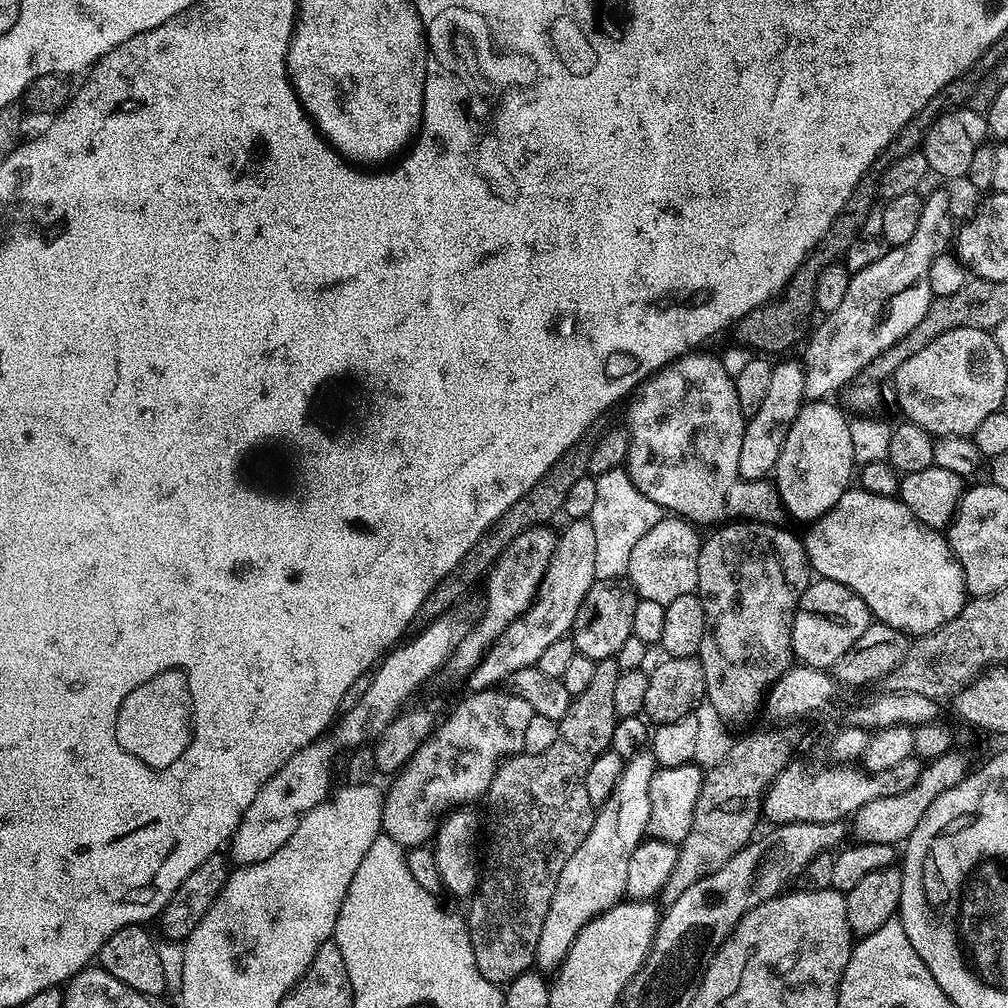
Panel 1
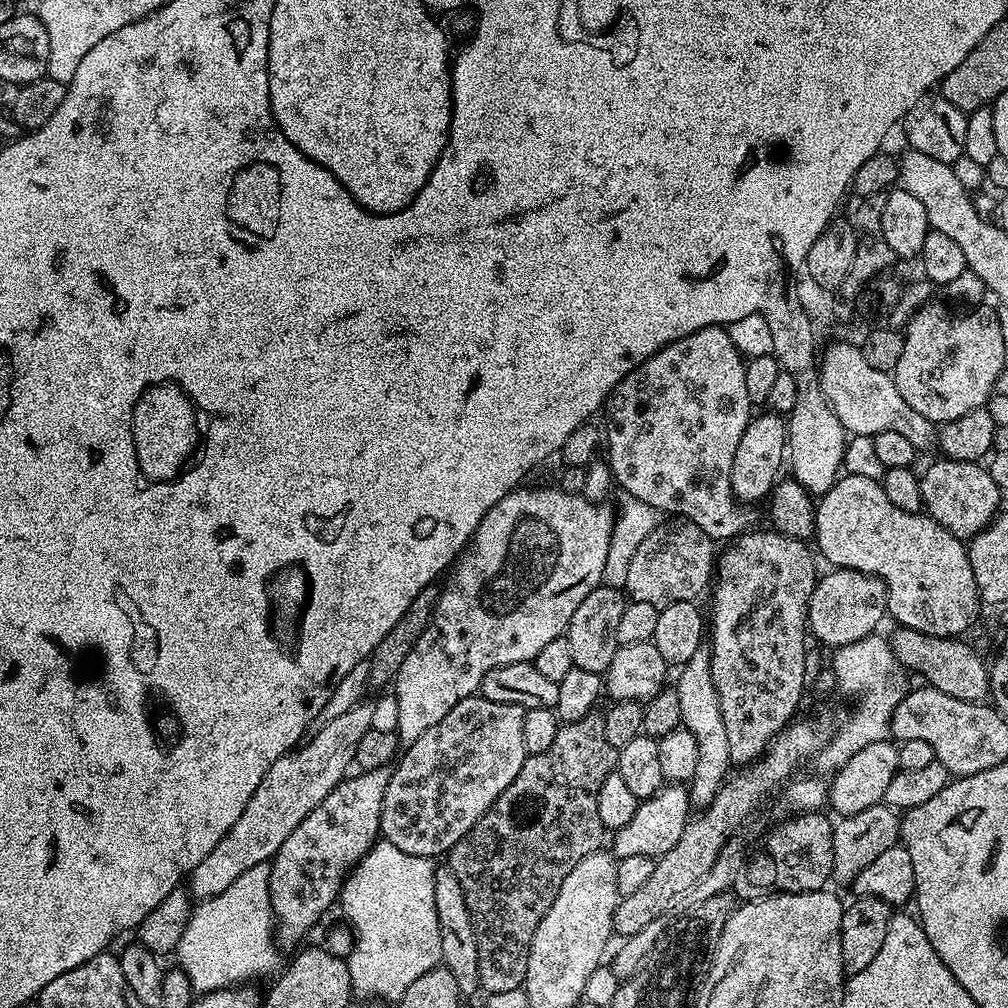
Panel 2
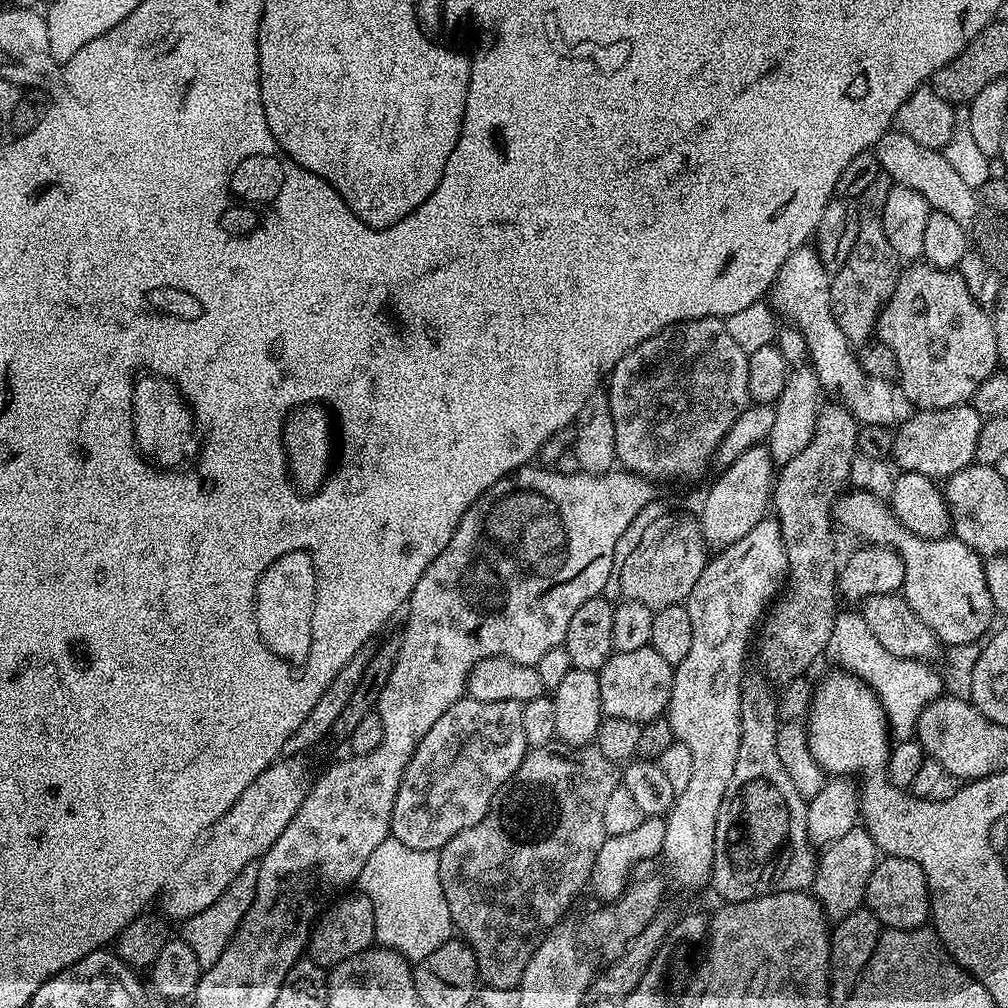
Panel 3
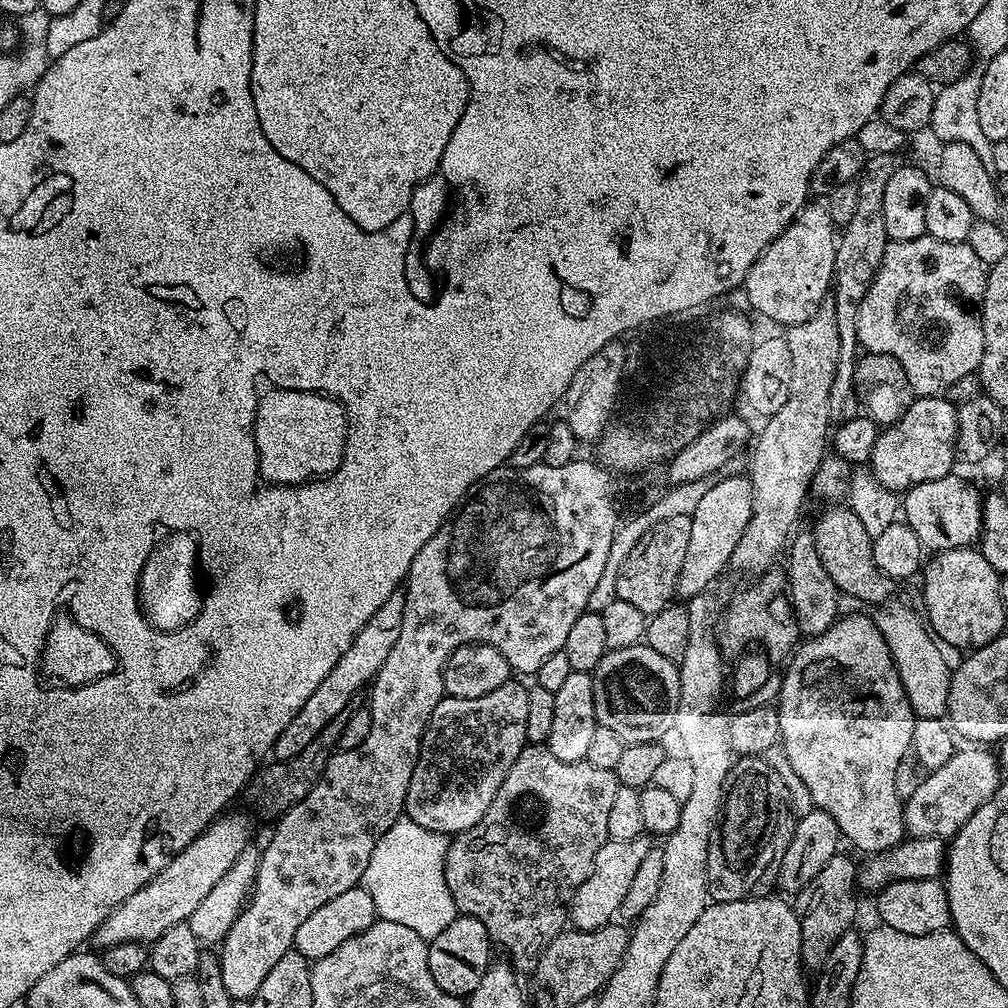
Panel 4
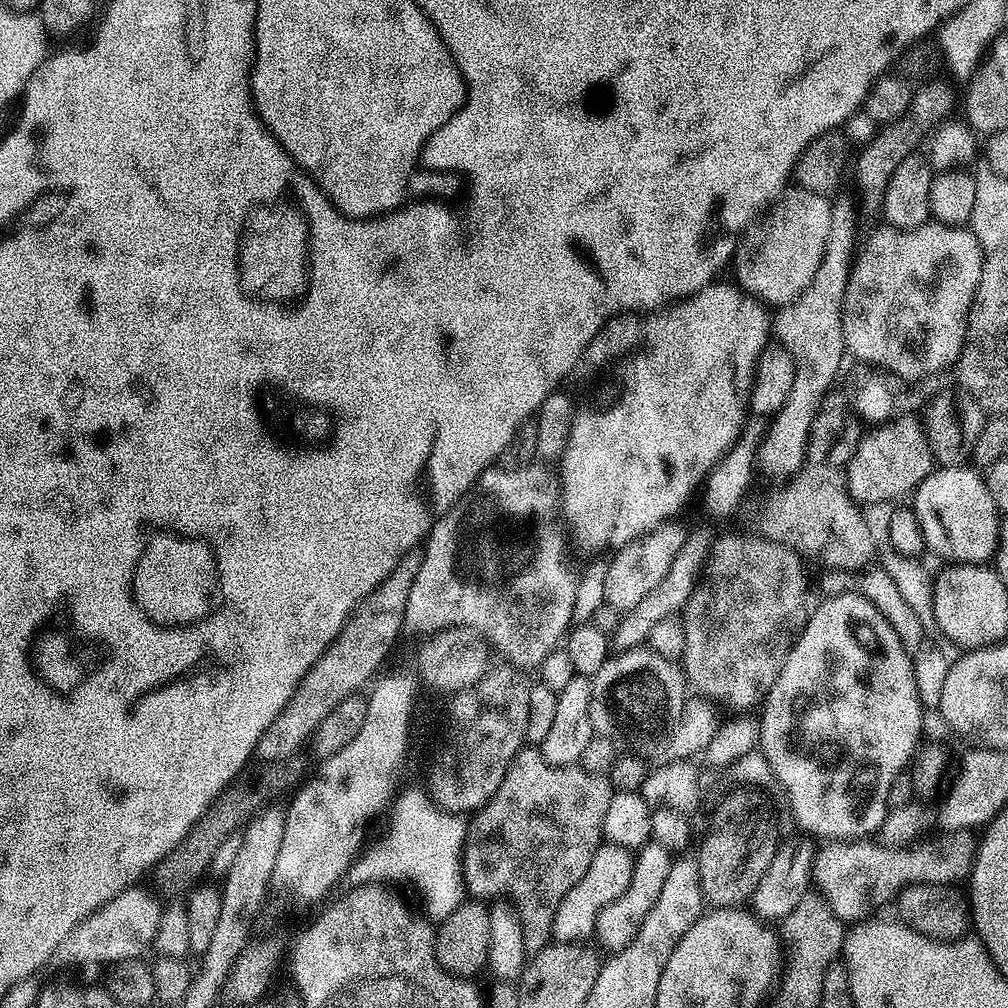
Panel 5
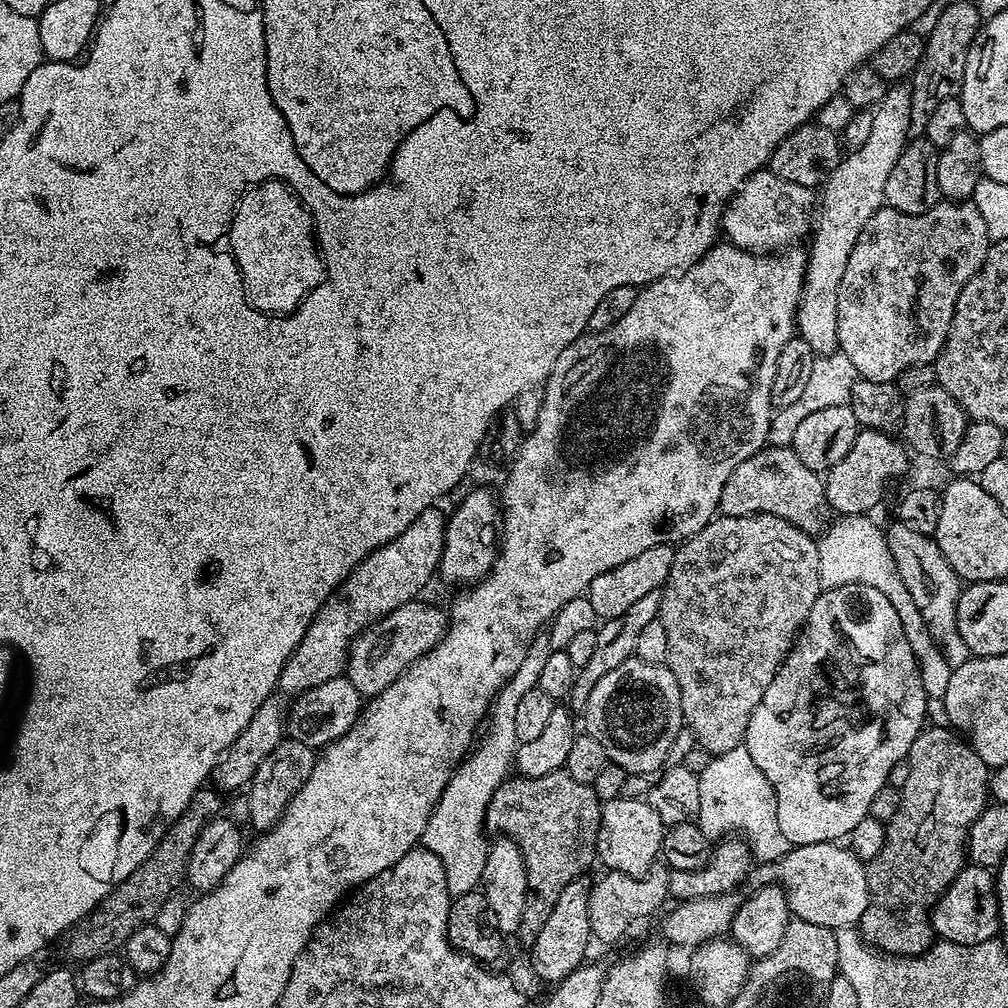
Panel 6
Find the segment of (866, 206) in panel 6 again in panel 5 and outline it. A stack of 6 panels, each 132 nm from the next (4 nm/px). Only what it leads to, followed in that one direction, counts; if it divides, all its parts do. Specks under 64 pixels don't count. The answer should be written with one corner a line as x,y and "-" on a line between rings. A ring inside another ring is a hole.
837,195
832,200
832,213
830,214
830,234
826,238
826,250
822,254
822,262
818,266
818,270
814,270
814,278
810,278
810,286
806,286
806,290
802,290
802,294
798,298
794,298
790,303
783,305
779,309
780,312
775,313
774,316
774,336
778,339
779,347
784,348
794,358
794,386
790,386
790,398
786,398
786,402
782,406
782,410
771,417
770,427
767,429
764,439
761,441
760,451
758,453
758,460
761,465
764,464
772,472
788,472
784,474
795,474
805,467
806,457
808,454
808,435
810,434
810,426
814,422
817,412
821,411
822,405
825,403
824,394
831,388
832,383
836,380
836,375
840,372
840,363
843,362
844,356
846,357
846,349
844,346
844,335
842,334
842,306
844,305
844,299
846,298
846,282
850,278
852,273
852,262
858,251
858,240
856,244
856,208
852,205
852,200
848,196

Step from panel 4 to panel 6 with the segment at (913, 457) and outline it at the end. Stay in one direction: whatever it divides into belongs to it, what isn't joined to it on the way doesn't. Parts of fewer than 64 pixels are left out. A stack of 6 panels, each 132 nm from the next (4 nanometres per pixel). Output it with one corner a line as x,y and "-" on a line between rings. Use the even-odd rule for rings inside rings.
872,428
857,431
854,446
850,446
850,450
846,450
846,456
828,469
823,477
824,497
829,509
840,516
862,516
871,513
871,508
883,498
884,487
895,476
900,476
907,470
907,455
909,456
909,453
905,445
895,435
876,432

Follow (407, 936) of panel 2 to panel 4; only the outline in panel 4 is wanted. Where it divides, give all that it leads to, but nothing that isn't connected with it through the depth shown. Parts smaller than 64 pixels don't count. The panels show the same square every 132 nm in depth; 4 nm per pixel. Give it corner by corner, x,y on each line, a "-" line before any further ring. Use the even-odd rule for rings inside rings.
401,818
378,838
370,862
366,862
362,887
374,900
379,919
398,922
414,930
423,940
430,941
458,915
454,898
446,886
446,854
450,840
443,832
426,830
418,822

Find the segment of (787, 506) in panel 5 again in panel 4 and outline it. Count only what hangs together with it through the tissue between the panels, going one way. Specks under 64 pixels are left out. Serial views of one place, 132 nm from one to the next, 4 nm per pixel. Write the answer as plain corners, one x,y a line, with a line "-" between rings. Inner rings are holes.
828,506
810,528
814,546
818,550
818,558
822,558
822,566
826,566
826,574
834,578
834,586
845,597
853,596
856,600
865,600
871,606
883,606
893,599
894,581
883,576
874,566
872,553
872,535
862,526
858,514
847,506

